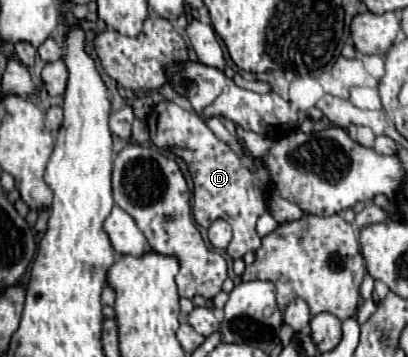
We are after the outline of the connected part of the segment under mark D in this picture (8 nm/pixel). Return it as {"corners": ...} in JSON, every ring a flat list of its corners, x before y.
{"corners":[[162,102,156,106,156,130,152,132,152,142,158,148,170,148,176,156,180,156,190,170,194,180,194,218,200,226,208,228,216,218,230,222,234,230,234,238,230,240,226,252,236,260,246,252,254,252,260,248,260,238,254,230,260,214,266,212,266,202,262,192,268,190,268,170,264,162,258,166,258,172,250,172,240,166,240,158,214,136,214,132,206,126,206,122,178,104]]}

